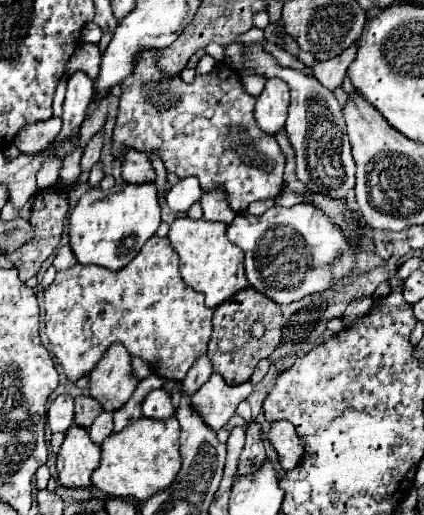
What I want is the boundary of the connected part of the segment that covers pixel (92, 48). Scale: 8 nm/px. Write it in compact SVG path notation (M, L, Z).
M82 43L72 59L68 61L68 73L74 73L76 69L82 69L92 79L96 79L100 69L100 47L96 43Z

